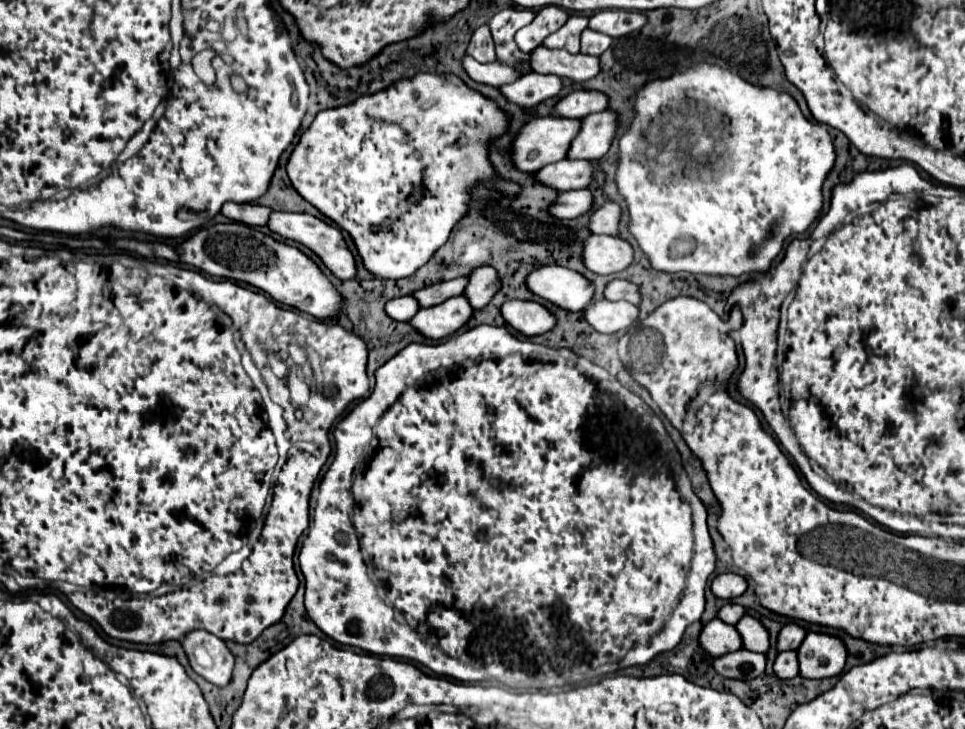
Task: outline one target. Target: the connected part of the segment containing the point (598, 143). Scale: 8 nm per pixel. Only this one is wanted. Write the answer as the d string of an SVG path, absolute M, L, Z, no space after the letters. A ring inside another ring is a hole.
M603 110L589 114L581 120L579 134L573 138L567 158L569 160L599 160L611 146L617 130L617 114Z

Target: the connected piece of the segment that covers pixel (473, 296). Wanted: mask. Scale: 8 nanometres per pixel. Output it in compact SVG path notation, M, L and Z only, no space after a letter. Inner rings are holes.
M483 266L483 268L475 268L469 274L469 284L463 296L477 310L477 308L487 306L499 288L501 288L501 282L499 282L497 272L491 266Z

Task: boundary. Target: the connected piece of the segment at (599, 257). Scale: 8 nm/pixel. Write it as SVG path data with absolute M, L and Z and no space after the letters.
M591 236L583 242L583 264L595 274L615 274L633 262L633 248L617 236Z

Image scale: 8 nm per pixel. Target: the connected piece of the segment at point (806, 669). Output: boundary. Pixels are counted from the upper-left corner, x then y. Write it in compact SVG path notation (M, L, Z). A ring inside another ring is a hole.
M809 632L803 644L797 648L799 676L809 680L839 676L845 666L845 658L847 650L839 638Z

